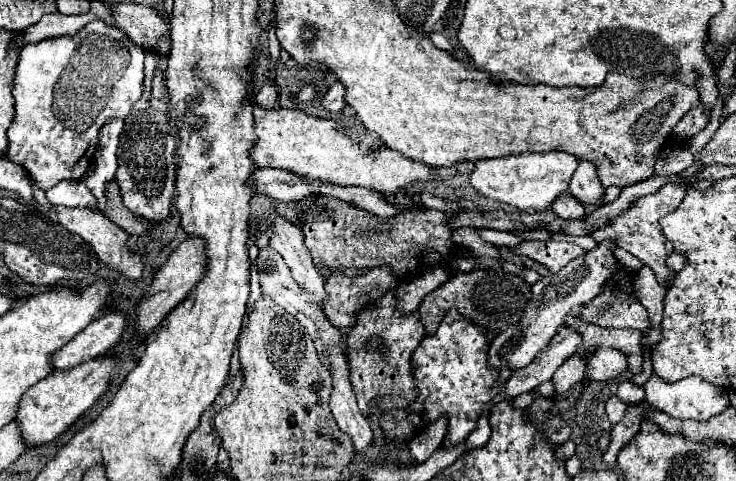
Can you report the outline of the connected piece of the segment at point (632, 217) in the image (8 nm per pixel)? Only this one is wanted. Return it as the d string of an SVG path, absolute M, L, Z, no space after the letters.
M667 183L663 185L657 193L653 195L645 195L641 199L637 199L623 215L615 217L609 225L597 229L591 237L595 241L603 241L603 239L615 239L619 247L623 247L625 251L629 251L631 255L635 255L637 259L641 259L643 265L651 267L659 285L661 287L669 287L675 281L675 271L667 267L667 257L669 253L673 253L673 245L671 241L663 235L661 227L659 227L659 219L671 211L675 211L675 207L679 207L681 199L685 197L685 185L683 183Z

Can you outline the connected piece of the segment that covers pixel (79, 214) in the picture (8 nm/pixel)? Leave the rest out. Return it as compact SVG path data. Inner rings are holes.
M55 207L55 211L59 215L59 223L69 231L79 233L91 245L91 249L95 251L99 261L107 263L113 269L119 269L129 279L141 277L141 273L143 273L143 257L129 251L129 245L127 245L129 235L123 229L117 229L99 209L91 209L91 207Z

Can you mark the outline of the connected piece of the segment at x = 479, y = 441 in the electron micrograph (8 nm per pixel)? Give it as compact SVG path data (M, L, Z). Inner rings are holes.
M483 411L481 419L479 419L479 427L467 437L467 449L471 447L483 447L483 443L489 441L489 421L487 421L487 411Z

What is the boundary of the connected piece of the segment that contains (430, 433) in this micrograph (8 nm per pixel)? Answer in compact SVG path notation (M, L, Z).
M439 419L439 423L433 423L423 433L415 435L411 439L411 443L409 443L409 451L411 451L413 463L423 463L425 459L429 459L439 449L445 431L447 431L445 419Z

